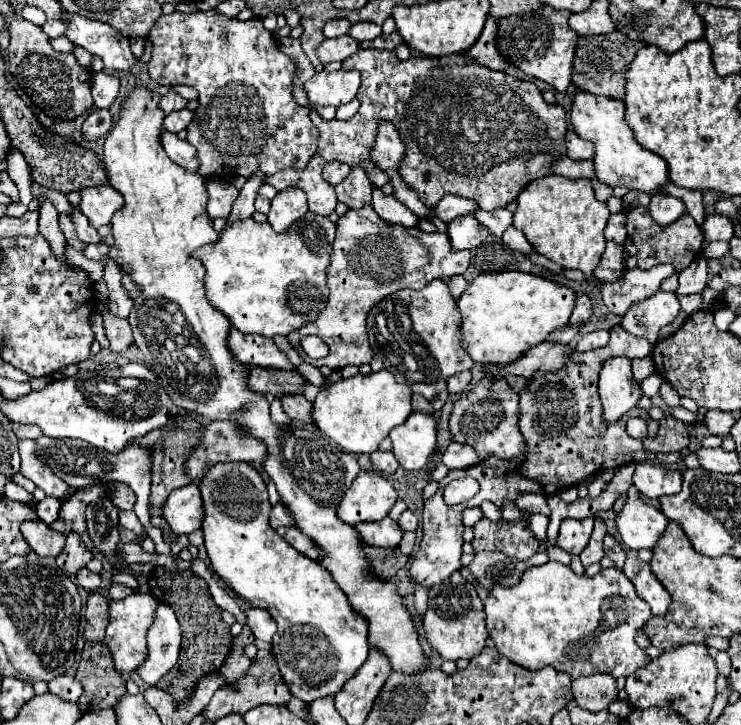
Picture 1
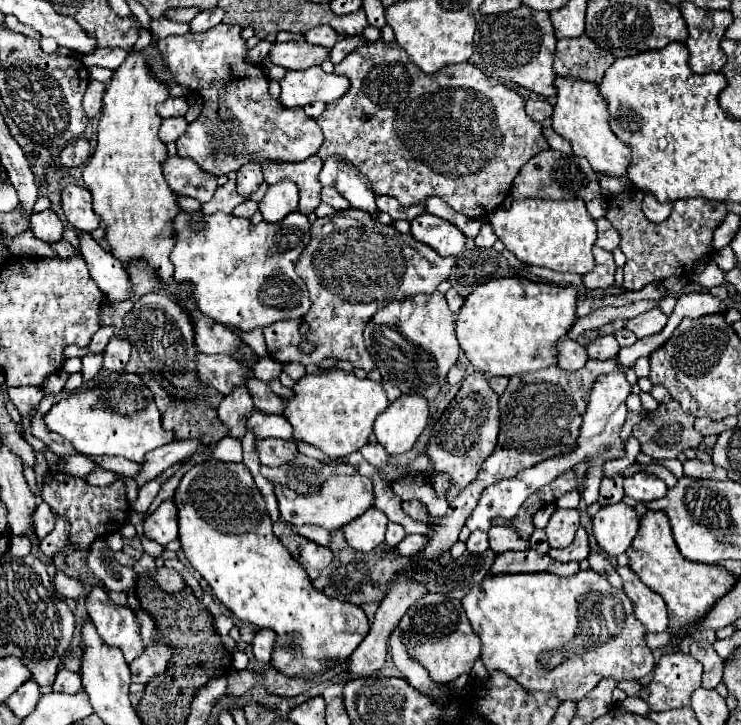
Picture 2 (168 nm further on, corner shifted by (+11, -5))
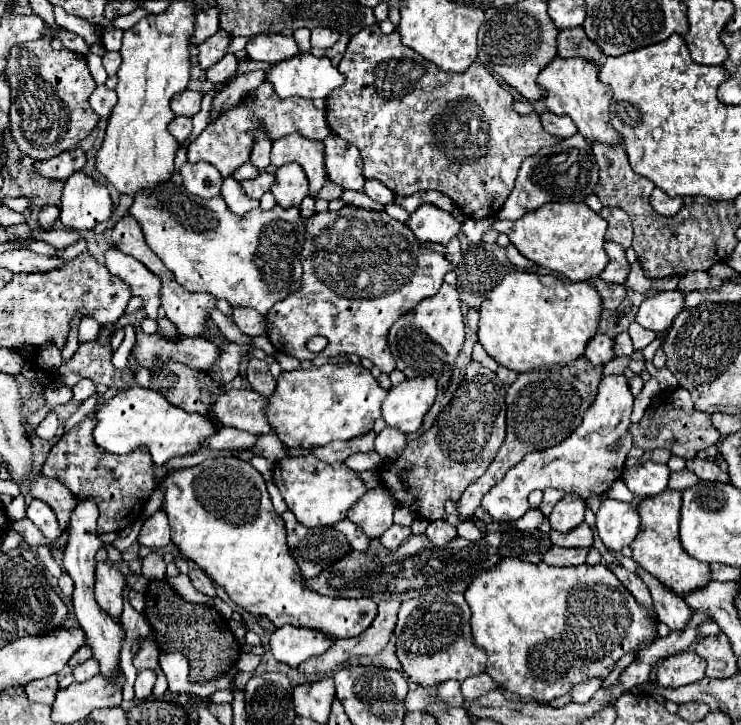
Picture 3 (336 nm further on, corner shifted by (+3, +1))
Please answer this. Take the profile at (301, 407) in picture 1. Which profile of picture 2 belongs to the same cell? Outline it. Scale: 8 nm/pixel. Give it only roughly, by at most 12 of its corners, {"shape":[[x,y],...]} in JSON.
{"shape":[[248,378],[254,406],[266,414],[282,414],[282,398],[266,382]]}

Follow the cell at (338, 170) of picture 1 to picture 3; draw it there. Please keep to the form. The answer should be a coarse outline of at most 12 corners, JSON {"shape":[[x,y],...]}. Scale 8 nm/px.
{"shape":[[328,134],[328,178],[344,190],[364,188],[356,146]]}

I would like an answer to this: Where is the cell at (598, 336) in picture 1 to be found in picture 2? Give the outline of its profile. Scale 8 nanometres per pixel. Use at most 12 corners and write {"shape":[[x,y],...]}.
{"shape":[[614,336],[596,338],[588,348],[588,356],[610,360],[618,354]]}

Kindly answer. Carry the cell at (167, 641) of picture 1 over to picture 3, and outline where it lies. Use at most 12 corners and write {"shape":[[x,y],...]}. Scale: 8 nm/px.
{"shape":[[138,672],[134,684],[138,698],[152,694],[156,672]]}

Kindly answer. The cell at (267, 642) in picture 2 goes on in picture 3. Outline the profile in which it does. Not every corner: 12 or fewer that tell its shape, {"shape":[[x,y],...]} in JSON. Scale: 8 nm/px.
{"shape":[[282,626],[270,638],[272,656],[298,666],[334,640],[322,632]]}

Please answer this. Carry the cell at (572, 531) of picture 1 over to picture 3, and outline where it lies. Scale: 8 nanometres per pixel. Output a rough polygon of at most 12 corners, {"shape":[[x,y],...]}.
{"shape":[[564,496],[548,516],[552,530],[568,532],[584,522],[586,504]]}

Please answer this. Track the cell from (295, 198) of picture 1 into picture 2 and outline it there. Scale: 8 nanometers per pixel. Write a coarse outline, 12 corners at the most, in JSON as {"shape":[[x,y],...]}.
{"shape":[[292,180],[268,186],[260,200],[266,222],[280,222],[298,210],[298,188]]}

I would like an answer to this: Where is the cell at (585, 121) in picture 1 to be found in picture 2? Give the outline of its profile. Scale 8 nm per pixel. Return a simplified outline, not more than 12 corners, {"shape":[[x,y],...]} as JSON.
{"shape":[[556,76],[552,128],[598,174],[624,176],[630,146],[598,86]]}

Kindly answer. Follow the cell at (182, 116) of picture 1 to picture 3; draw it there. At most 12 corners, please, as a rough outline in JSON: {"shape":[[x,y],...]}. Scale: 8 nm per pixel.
{"shape":[[176,116],[168,132],[186,142],[192,134],[192,118]]}

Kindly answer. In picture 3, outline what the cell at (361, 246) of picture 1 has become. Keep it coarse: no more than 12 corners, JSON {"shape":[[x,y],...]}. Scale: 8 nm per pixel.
{"shape":[[384,210],[306,220],[300,292],[266,314],[276,352],[352,352],[390,374],[390,326],[440,290],[458,238]]}

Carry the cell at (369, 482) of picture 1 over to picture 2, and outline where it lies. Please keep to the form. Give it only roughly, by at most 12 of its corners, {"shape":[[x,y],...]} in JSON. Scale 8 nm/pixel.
{"shape":[[330,476],[312,494],[274,484],[294,526],[346,526],[374,504],[372,480]]}

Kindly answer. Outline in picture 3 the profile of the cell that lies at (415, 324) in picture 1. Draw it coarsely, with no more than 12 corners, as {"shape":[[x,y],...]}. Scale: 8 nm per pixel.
{"shape":[[444,282],[392,324],[388,348],[406,378],[440,378],[466,332]]}

